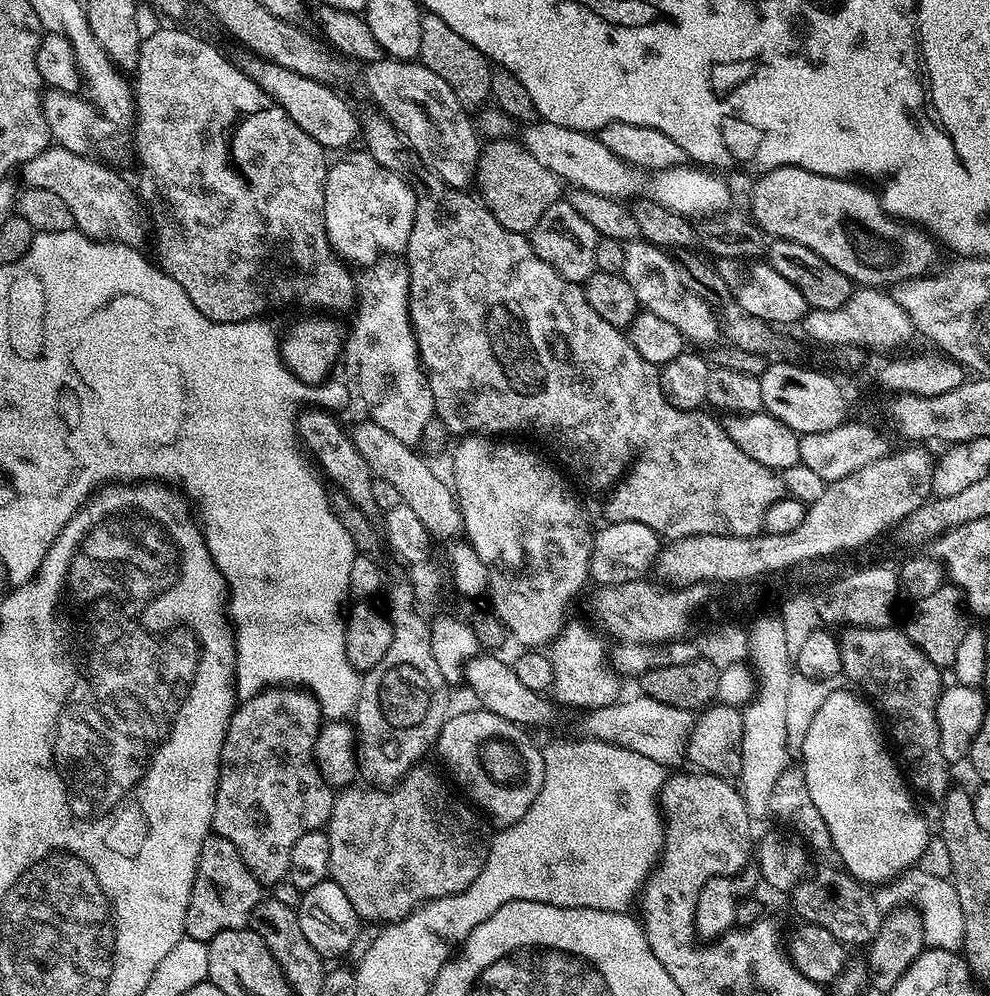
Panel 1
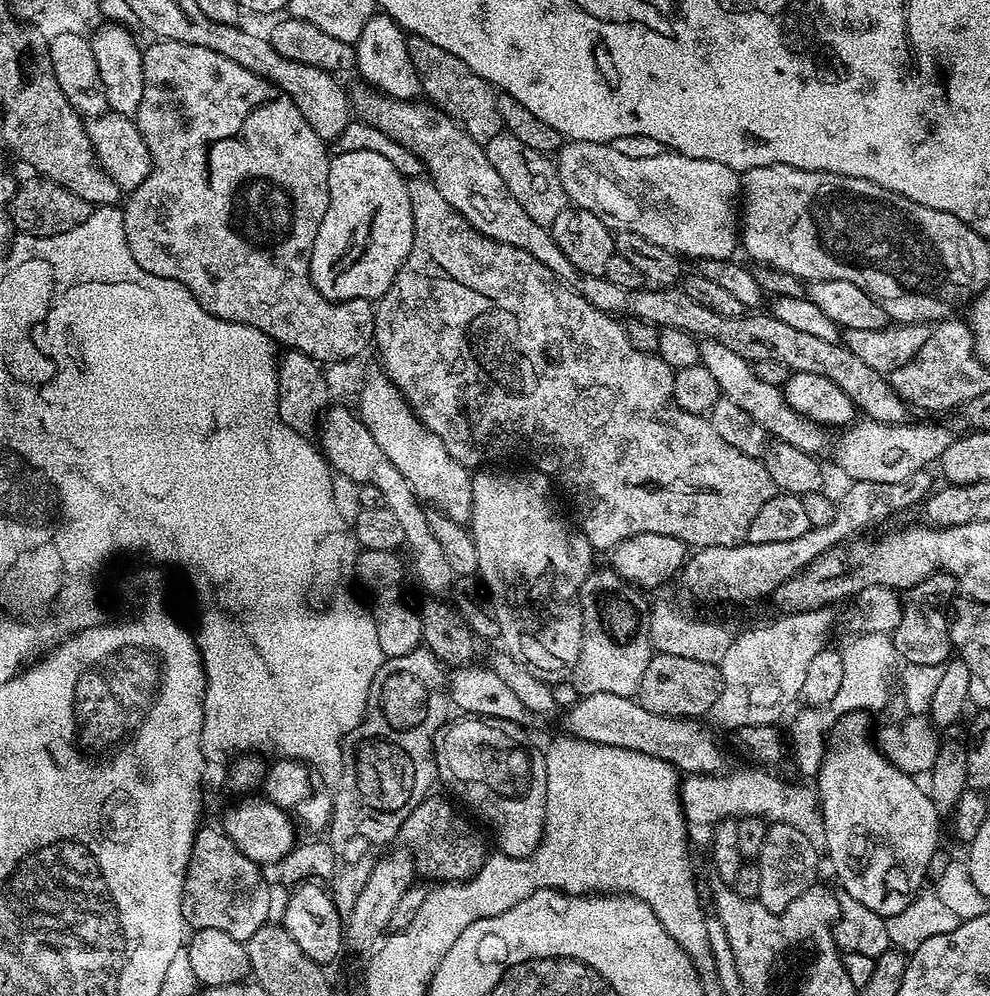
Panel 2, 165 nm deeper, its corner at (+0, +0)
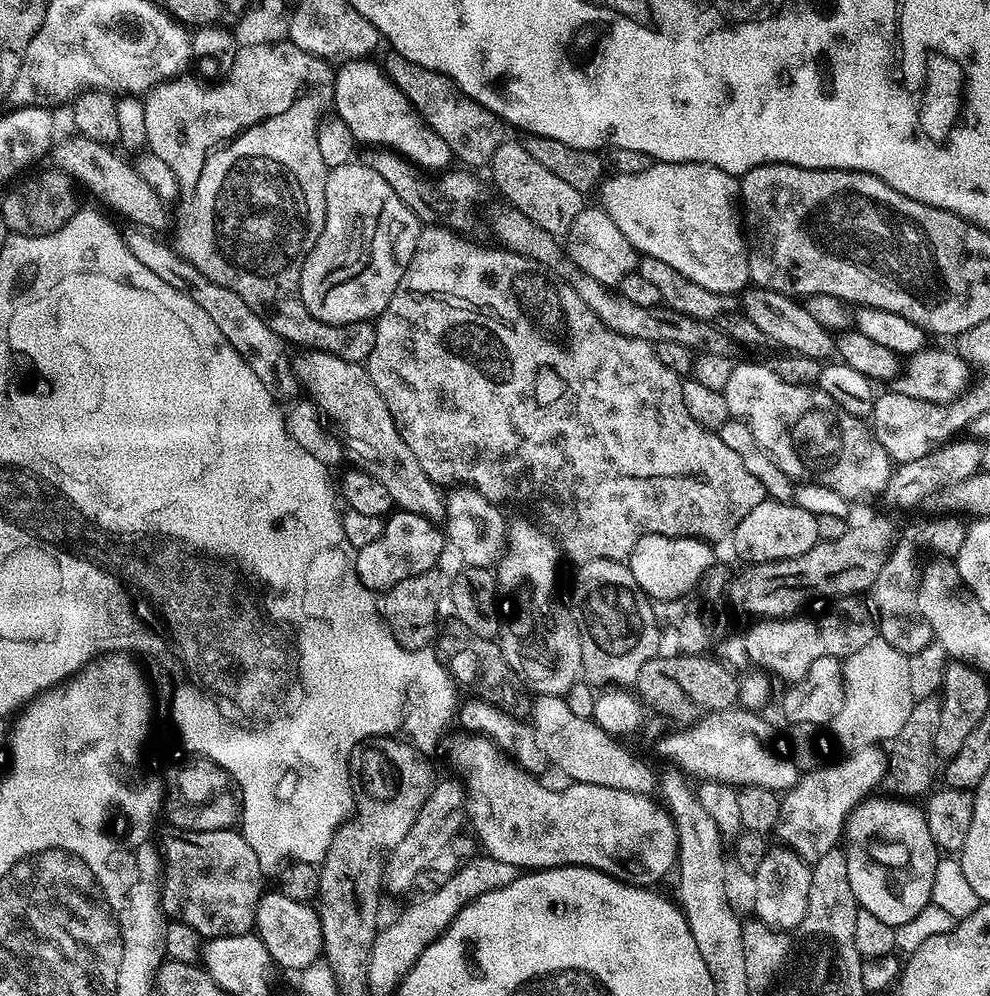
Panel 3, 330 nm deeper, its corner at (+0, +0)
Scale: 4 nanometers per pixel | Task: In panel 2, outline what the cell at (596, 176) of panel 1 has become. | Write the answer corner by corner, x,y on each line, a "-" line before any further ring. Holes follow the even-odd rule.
568,140
560,145
554,163
569,201
594,214
607,228
642,234
646,242
654,242
654,246
662,246
680,258
693,256
696,262
726,260
738,248
738,197
742,180
733,168
722,166
722,162
689,158
671,150
661,151
654,158
626,158
612,144

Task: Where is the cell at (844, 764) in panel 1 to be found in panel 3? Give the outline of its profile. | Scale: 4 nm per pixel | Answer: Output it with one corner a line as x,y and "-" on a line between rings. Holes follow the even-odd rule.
883,799
863,803
848,817
846,870
850,874
850,890
854,890
857,905
874,914
874,918
882,918
882,922
895,926
910,922
918,910
930,903
938,849
930,838
924,813
919,807
914,808
916,806
910,802

